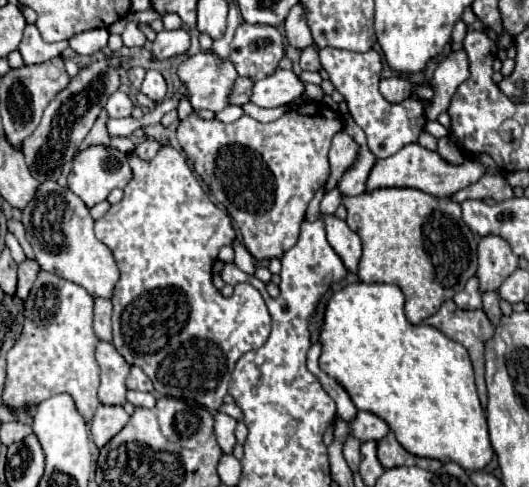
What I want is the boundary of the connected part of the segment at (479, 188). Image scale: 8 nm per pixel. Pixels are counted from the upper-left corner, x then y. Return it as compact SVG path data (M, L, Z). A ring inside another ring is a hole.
M485 173L479 183L473 183L469 187L465 187L457 195L453 195L451 199L461 203L465 199L487 199L487 197L491 197L495 201L505 201L505 199L513 197L513 189L511 189L511 185L507 183L505 177Z

